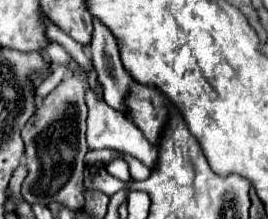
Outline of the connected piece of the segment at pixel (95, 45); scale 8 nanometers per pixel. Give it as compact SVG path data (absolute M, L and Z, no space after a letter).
M93 19L93 39L91 39L91 59L97 71L97 77L103 85L103 99L109 107L125 111L123 97L127 95L133 79L129 79L129 71L121 67L121 55L117 51L117 39L109 33L99 19Z

